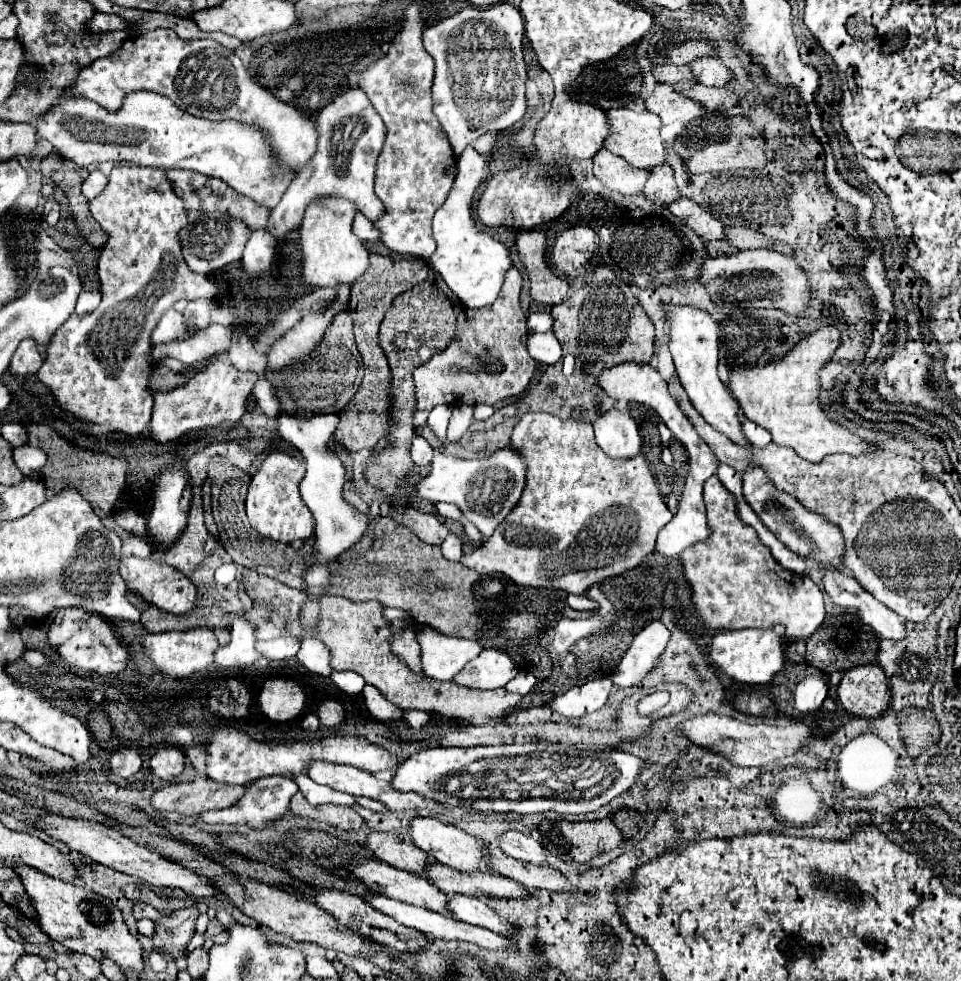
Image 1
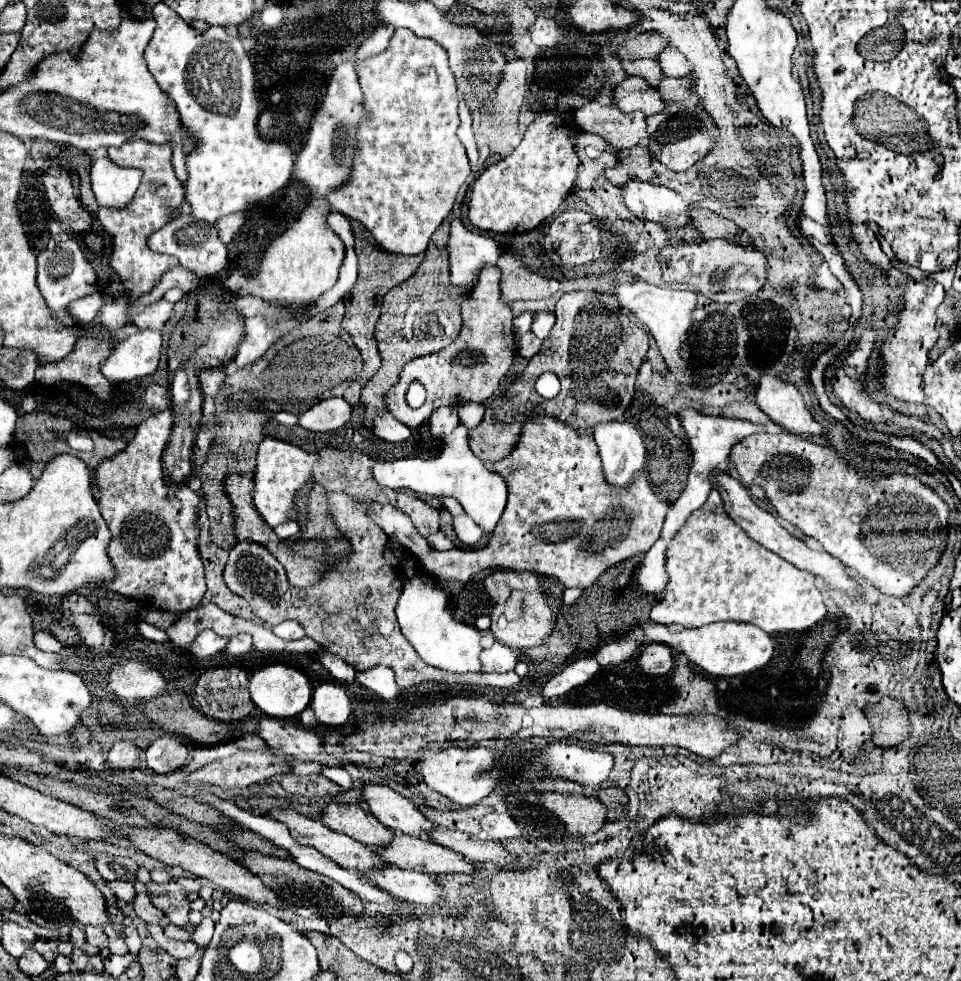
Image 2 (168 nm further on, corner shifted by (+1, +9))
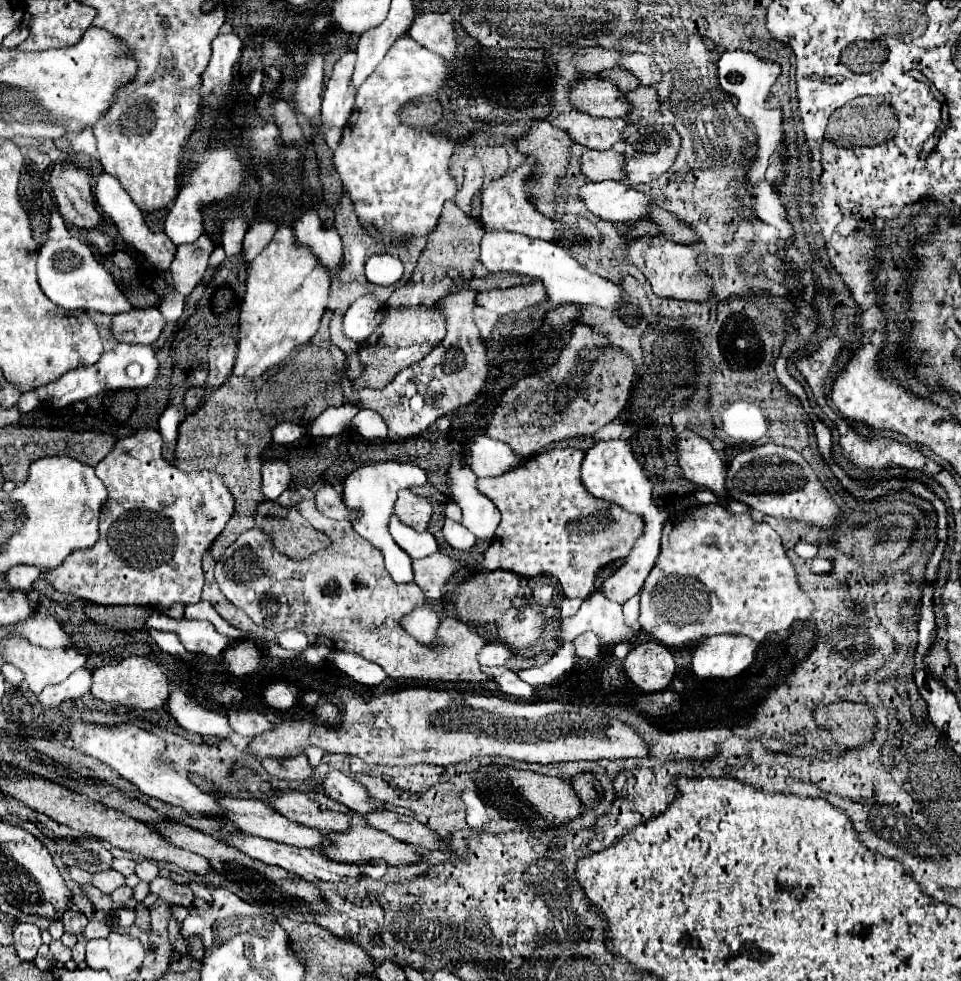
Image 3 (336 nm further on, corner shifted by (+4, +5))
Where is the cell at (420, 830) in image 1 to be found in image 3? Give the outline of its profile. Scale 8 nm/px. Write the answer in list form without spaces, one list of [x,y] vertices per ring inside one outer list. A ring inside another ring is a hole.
[[[332,770],[326,774],[326,778],[318,784],[318,788],[330,796],[332,800],[348,806],[352,812],[358,812],[358,814],[366,814],[366,812],[372,812],[376,810],[374,804],[372,804],[372,798],[370,794],[366,792],[364,786],[360,786],[358,782],[354,782],[352,778],[344,776],[342,772],[338,770]]]

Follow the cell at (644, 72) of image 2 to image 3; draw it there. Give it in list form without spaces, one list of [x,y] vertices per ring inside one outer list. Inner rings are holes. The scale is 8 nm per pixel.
[[[622,68],[602,70],[602,72],[598,72],[598,78],[610,80],[612,84],[616,84],[616,88],[618,88],[620,92],[630,92],[630,90],[634,90],[634,88],[640,86],[640,82],[636,80],[636,76],[630,74],[630,72],[626,72],[626,70],[622,70]]]

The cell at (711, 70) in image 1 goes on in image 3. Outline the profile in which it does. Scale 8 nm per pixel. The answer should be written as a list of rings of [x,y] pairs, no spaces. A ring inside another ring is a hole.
[[[624,54],[620,58],[620,66],[632,72],[644,86],[654,86],[656,80],[662,76],[658,64],[654,64],[646,54]]]

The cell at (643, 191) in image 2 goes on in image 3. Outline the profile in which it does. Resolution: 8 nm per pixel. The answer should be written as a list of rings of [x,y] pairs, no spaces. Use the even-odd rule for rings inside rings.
[[[616,180],[588,182],[578,188],[578,198],[586,204],[588,212],[610,222],[634,222],[646,218],[646,208],[654,204],[648,196]]]

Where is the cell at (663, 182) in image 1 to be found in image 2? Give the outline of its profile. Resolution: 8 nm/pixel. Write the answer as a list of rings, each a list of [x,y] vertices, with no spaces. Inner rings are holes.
[[[639,144],[637,148],[631,148],[629,152],[619,152],[619,156],[621,156],[621,164],[605,172],[611,184],[621,188],[629,184],[629,180],[651,182],[657,178],[657,172],[653,170],[653,154],[649,152],[647,146]]]

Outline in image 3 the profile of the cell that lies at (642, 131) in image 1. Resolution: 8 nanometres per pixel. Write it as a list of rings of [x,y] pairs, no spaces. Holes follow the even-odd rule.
[[[568,112],[552,118],[552,126],[564,130],[574,142],[592,148],[592,150],[610,150],[616,142],[620,142],[622,130],[626,122],[616,118],[592,118],[584,112]]]

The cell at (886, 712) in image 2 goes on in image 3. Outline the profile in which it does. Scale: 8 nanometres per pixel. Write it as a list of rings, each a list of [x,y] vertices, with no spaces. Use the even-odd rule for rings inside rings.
[[[834,702],[814,708],[814,720],[818,726],[832,734],[832,740],[842,750],[852,750],[872,738],[876,730],[876,716],[868,704]]]

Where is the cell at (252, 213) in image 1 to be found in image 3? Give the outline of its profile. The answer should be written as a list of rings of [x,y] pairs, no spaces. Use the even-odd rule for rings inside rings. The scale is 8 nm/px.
[[[202,234],[192,244],[182,244],[176,248],[176,256],[174,262],[170,264],[170,272],[172,272],[174,288],[180,294],[188,296],[204,278],[204,272],[208,270],[206,262],[212,250],[214,250],[214,242],[206,234]]]

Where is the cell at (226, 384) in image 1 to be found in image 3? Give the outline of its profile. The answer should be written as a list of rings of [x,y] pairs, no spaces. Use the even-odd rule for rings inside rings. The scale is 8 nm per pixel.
[[[138,430],[118,440],[112,452],[98,462],[96,474],[108,490],[108,502],[102,506],[100,514],[100,538],[92,548],[72,552],[58,568],[42,570],[44,578],[58,592],[74,594],[80,600],[102,606],[138,604],[164,612],[174,602],[200,602],[204,586],[202,556],[232,518],[236,504],[234,496],[222,484],[220,474],[214,470],[184,472],[170,466],[162,456],[162,438],[158,430]]]

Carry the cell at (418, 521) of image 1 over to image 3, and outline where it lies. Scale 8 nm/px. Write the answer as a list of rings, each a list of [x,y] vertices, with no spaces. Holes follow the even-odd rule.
[[[402,490],[396,500],[396,516],[416,532],[422,532],[428,528],[432,516],[432,504],[428,502],[428,498],[412,490]]]

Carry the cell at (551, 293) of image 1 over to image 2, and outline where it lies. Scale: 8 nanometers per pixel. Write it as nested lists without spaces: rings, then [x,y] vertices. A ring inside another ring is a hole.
[[[513,250],[501,252],[497,266],[503,272],[501,296],[507,302],[541,300],[541,298],[549,298],[559,292],[561,284],[557,280],[547,278],[541,272],[529,270],[523,262],[523,256]]]

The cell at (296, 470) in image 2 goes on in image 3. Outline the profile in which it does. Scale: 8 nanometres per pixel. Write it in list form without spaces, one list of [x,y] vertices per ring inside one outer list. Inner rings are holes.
[[[282,460],[262,464],[262,492],[268,500],[276,500],[292,484],[290,466]]]

